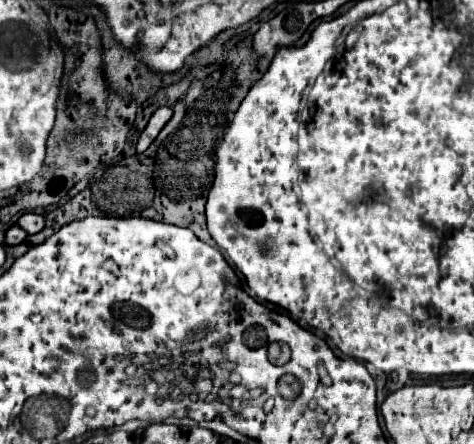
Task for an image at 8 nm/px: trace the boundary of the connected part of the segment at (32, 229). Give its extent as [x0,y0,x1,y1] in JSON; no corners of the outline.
[19,212,45,234]

